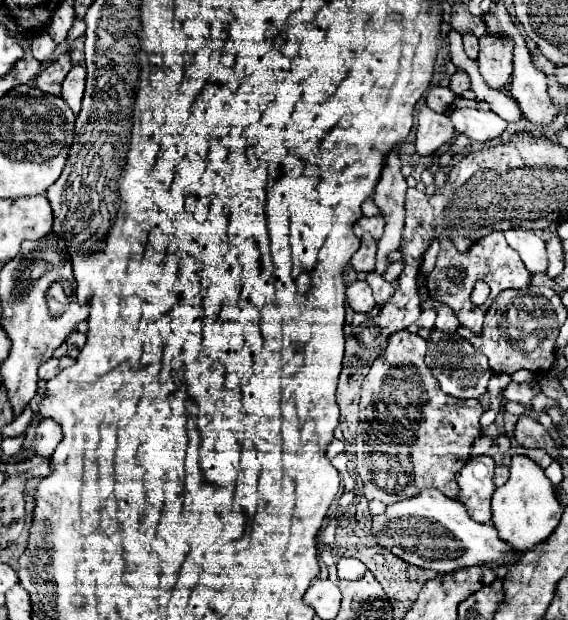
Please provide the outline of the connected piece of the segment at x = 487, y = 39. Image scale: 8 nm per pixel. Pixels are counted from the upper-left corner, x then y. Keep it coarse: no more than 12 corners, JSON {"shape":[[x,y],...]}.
{"shape":[[480,37],[476,63],[492,89],[512,75],[514,41]]}

